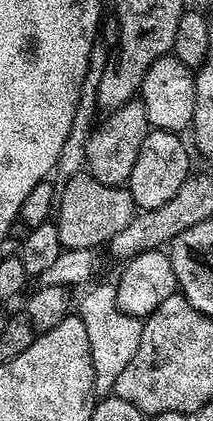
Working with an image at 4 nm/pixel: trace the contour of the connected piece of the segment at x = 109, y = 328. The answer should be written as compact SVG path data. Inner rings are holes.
M95 282L90 292L87 293L86 296L83 297L82 300L77 300L76 303L76 314L82 318L84 321L84 330L88 332L88 345L90 346L90 352L92 353L92 369L94 370L94 390L97 392L99 396L106 397L113 392L114 386L116 385L116 377L120 377L120 373L124 373L124 369L128 365L128 361L132 361L133 355L136 353L136 348L140 346L140 333L142 332L143 320L136 315L129 315L128 313L124 313L124 309L120 309L120 305L118 304L118 288L115 286L113 282L110 283L98 283Z

